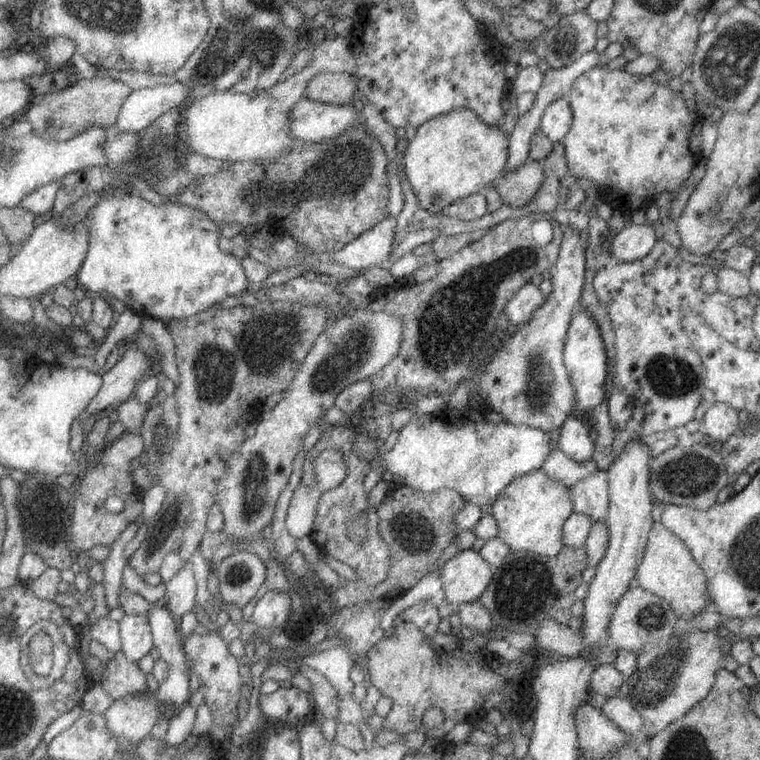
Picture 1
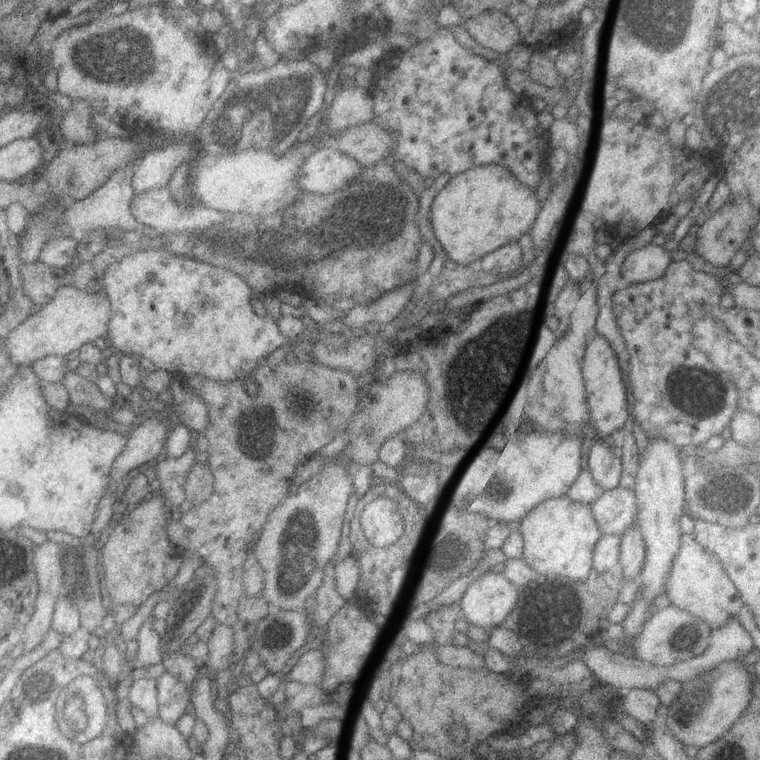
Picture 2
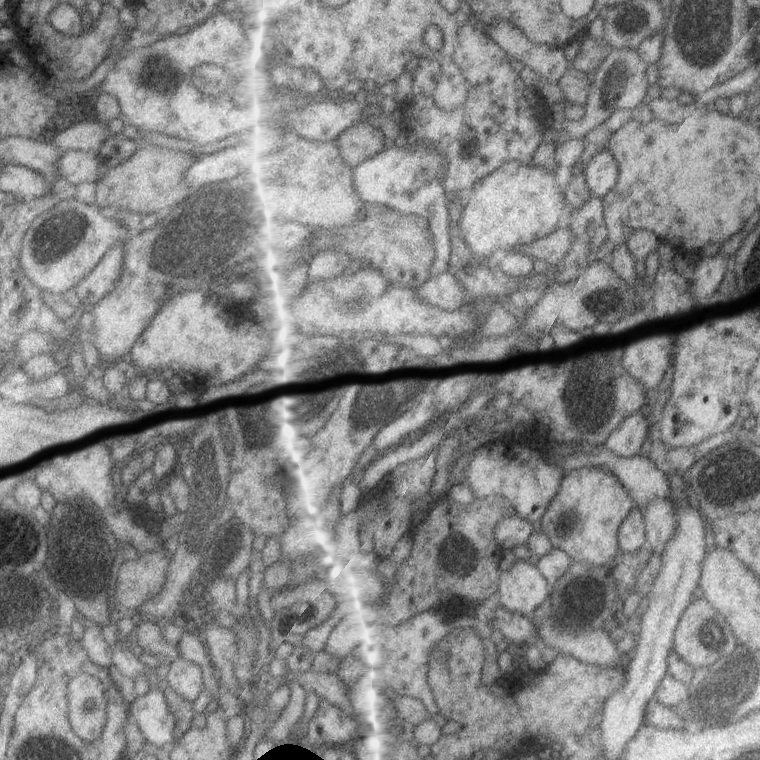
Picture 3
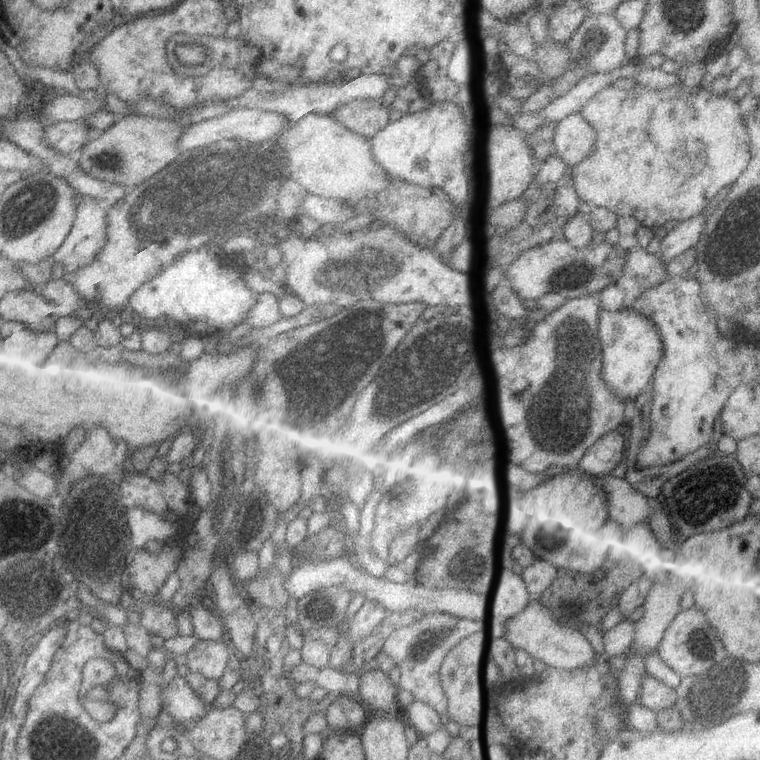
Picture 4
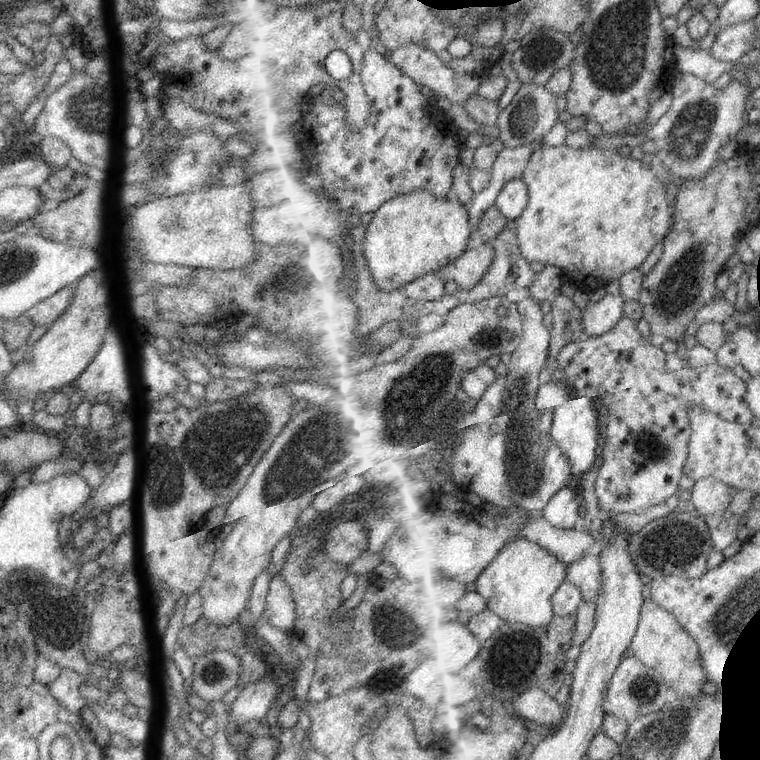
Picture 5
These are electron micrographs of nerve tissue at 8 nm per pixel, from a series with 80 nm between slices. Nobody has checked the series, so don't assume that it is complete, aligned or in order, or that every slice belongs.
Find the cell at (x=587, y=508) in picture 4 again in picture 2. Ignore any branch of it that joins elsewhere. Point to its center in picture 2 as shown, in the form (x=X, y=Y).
(x=558, y=535)

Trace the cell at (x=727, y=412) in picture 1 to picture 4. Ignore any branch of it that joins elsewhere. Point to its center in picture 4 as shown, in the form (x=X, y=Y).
(x=754, y=455)

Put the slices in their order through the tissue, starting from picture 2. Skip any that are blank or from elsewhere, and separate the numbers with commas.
2, 1, 5, 3, 4

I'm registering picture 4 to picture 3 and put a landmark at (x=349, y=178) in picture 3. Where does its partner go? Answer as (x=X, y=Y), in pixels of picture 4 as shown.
(x=355, y=149)

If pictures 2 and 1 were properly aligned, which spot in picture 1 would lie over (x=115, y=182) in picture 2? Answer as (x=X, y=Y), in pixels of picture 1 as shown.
(x=91, y=127)

